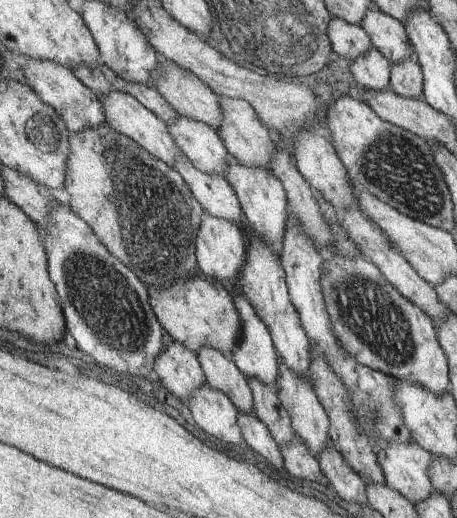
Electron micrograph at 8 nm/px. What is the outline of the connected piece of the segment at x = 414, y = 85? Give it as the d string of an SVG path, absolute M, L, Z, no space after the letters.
M408 57L391 67L392 89L408 98L423 98L425 78L421 64L416 58Z

